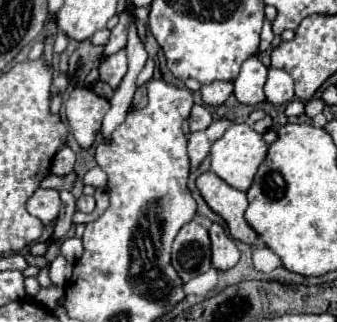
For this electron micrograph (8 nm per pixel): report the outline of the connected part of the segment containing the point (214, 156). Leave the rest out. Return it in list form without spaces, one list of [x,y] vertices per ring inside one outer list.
[[[234,123],[234,125],[230,125],[230,129],[210,149],[212,171],[222,181],[230,183],[232,187],[238,187],[240,191],[248,191],[252,181],[254,181],[254,175],[256,175],[260,163],[266,159],[266,151],[268,151],[268,145],[264,143],[260,133],[256,133],[246,123]]]

